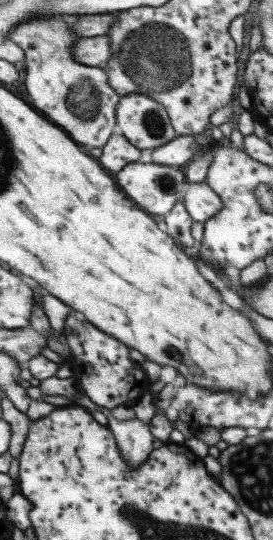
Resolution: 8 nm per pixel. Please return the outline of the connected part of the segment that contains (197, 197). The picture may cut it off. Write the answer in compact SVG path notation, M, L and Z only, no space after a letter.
M206 182L190 184L184 196L185 208L193 216L193 220L206 223L211 217L219 215L223 209L223 200L214 188Z

